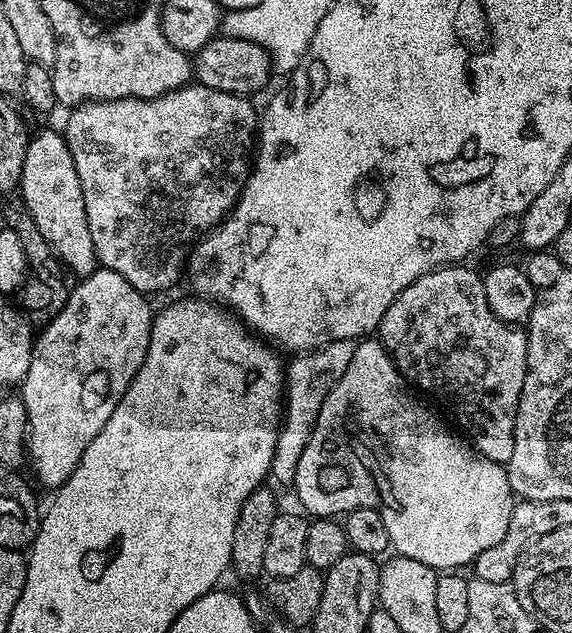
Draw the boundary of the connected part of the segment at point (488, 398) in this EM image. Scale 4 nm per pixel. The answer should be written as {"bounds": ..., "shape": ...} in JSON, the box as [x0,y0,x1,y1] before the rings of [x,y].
{"bounds":[378,264,528,464],"shape":[[[449,264],[431,270],[429,274],[424,274],[418,280],[414,280],[414,284],[410,284],[410,288],[403,290],[394,300],[394,304],[390,304],[390,308],[386,308],[386,316],[382,316],[378,327],[378,338],[384,343],[384,348],[392,357],[392,362],[397,370],[413,387],[419,388],[425,395],[433,394],[434,397],[441,398],[452,409],[452,414],[456,417],[457,422],[455,425],[463,431],[467,441],[483,458],[506,464],[510,460],[510,456],[514,456],[514,424],[518,412],[518,400],[522,396],[522,384],[528,371],[528,336],[519,325],[498,320],[498,316],[494,316],[494,312],[490,312],[490,304],[486,304],[484,280],[479,273],[475,274],[468,264]]]}

